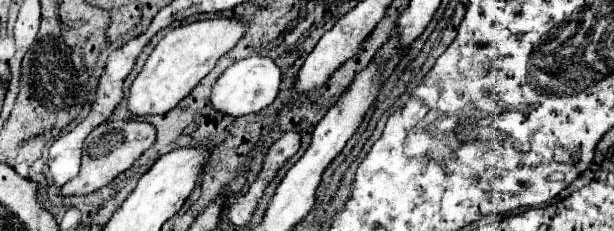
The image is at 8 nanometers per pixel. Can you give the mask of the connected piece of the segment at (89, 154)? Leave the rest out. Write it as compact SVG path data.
M110 121L96 127L84 141L82 147L82 169L76 179L68 181L62 189L62 197L72 195L88 195L94 193L108 183L112 183L120 173L132 167L132 163L156 141L156 129L144 121Z

